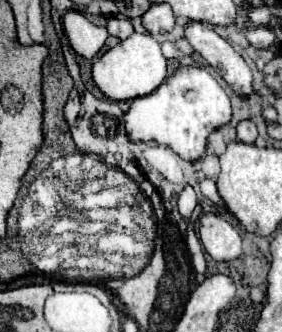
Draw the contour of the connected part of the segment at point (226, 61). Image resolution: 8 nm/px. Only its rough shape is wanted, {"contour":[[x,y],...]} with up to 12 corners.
{"contour":[[187,22],[185,38],[241,98],[253,92],[249,66],[205,22]]}

